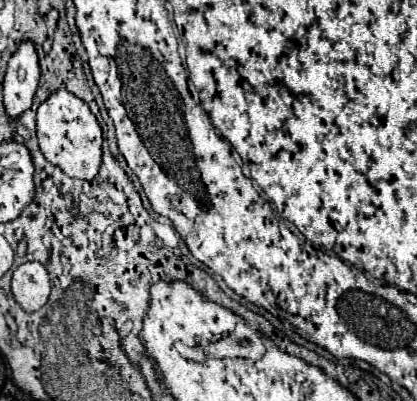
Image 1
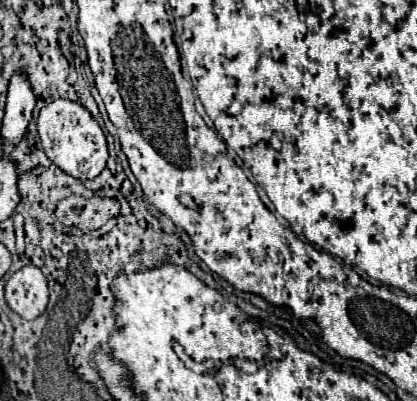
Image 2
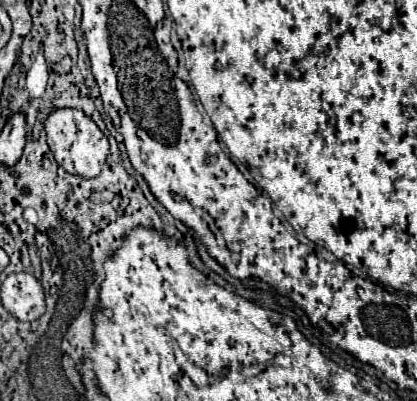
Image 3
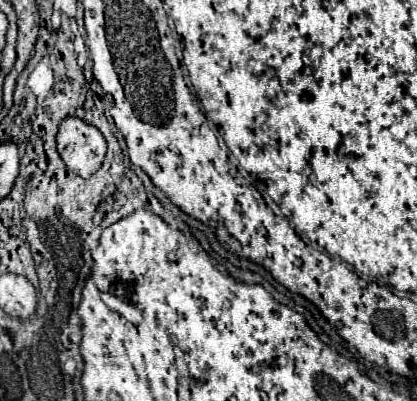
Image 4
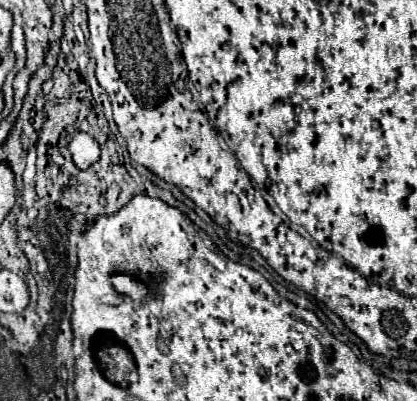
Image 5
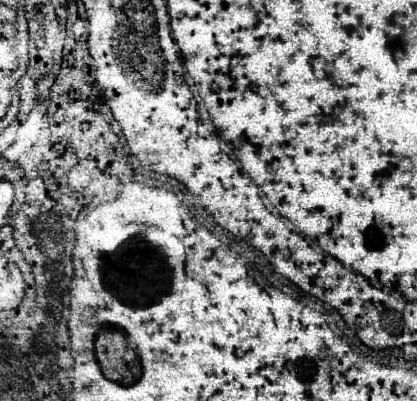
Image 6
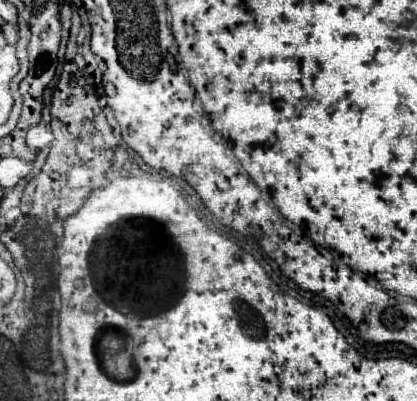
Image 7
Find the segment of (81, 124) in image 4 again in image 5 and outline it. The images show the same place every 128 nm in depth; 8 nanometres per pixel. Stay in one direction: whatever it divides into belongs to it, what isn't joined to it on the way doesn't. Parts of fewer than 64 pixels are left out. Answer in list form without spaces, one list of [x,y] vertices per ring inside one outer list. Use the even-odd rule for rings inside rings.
[[[84,132],[76,134],[70,142],[70,152],[72,152],[72,158],[74,158],[74,164],[80,168],[80,170],[86,170],[92,162],[98,160],[100,156],[100,148],[96,144],[96,140]]]

